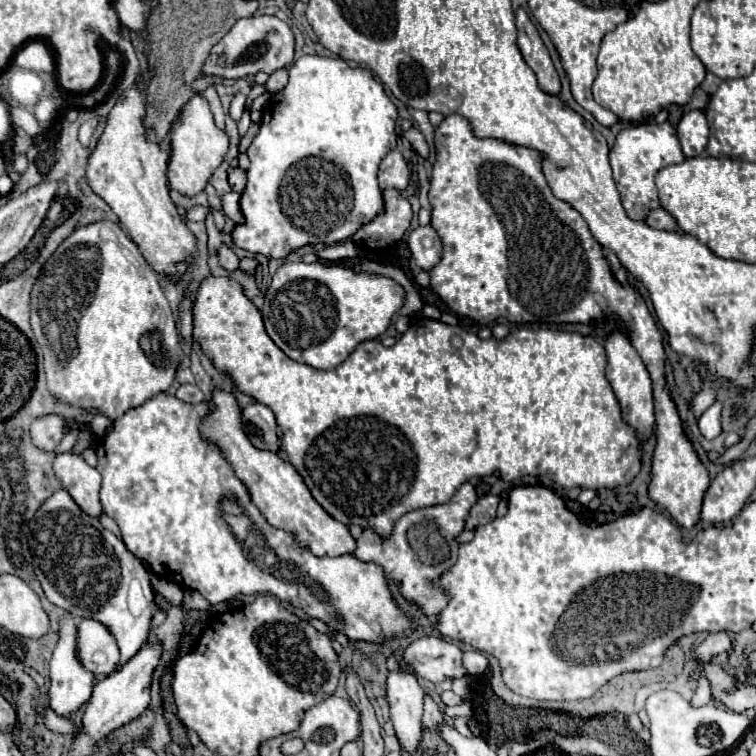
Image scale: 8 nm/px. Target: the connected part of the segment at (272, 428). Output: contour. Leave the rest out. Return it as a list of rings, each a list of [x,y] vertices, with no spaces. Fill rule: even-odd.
[[[253,401],[243,409],[243,431],[257,449],[279,451],[275,415],[267,405]]]

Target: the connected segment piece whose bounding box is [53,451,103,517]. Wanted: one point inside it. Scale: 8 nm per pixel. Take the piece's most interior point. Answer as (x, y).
(81, 481)

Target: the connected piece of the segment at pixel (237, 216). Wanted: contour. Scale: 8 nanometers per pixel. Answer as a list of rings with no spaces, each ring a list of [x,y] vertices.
[[[231,191],[231,193],[225,193],[221,197],[221,205],[223,205],[223,211],[225,215],[229,215],[235,223],[241,223],[241,211],[237,211],[237,203],[239,203],[239,193]]]

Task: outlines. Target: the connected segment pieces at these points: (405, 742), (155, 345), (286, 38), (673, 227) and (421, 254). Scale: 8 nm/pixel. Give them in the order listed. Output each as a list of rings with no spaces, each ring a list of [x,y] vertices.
[[[409,671],[389,673],[389,677],[387,677],[389,717],[395,727],[399,745],[405,753],[415,753],[421,747],[423,699],[425,699],[425,691],[421,689],[421,685],[413,673],[409,673]]]
[[[113,221],[77,227],[47,259],[31,293],[31,327],[45,353],[49,391],[77,407],[99,409],[111,419],[167,391],[181,361],[179,335],[157,273],[147,265],[127,233]]]
[[[269,15],[239,19],[231,27],[231,31],[211,49],[203,71],[205,75],[221,75],[231,79],[255,75],[257,71],[265,71],[271,75],[273,71],[289,67],[293,63],[293,49],[295,37],[285,21]]]
[[[655,209],[647,215],[647,221],[645,221],[649,227],[653,229],[661,229],[661,231],[675,231],[675,233],[683,233],[683,229],[677,225],[675,217],[665,211],[665,209]]]
[[[425,225],[425,227],[417,227],[415,231],[411,231],[409,249],[413,253],[415,263],[423,271],[431,271],[441,261],[443,241],[431,225]]]

